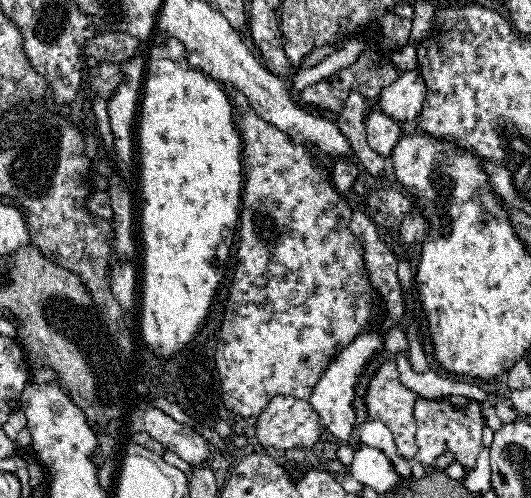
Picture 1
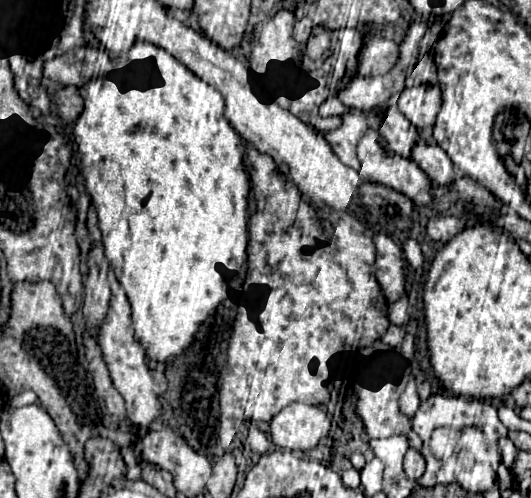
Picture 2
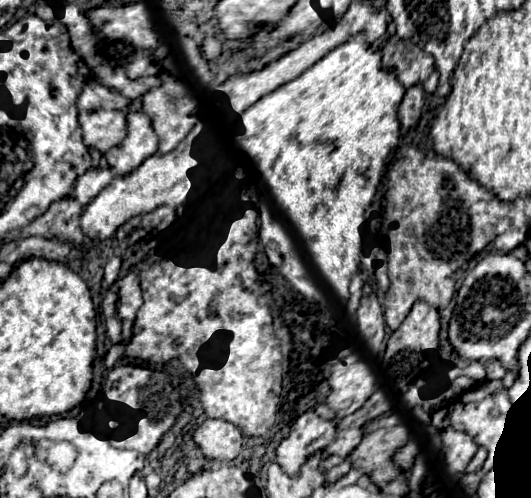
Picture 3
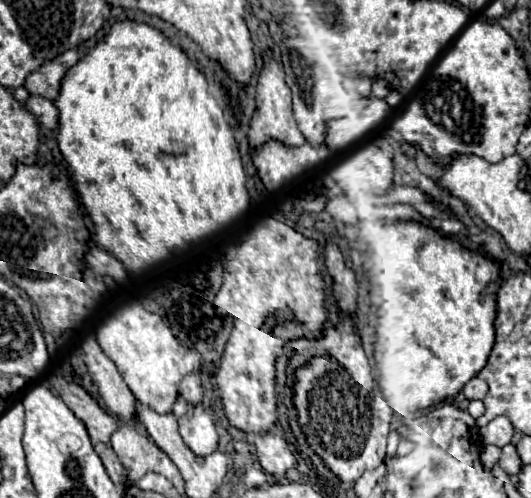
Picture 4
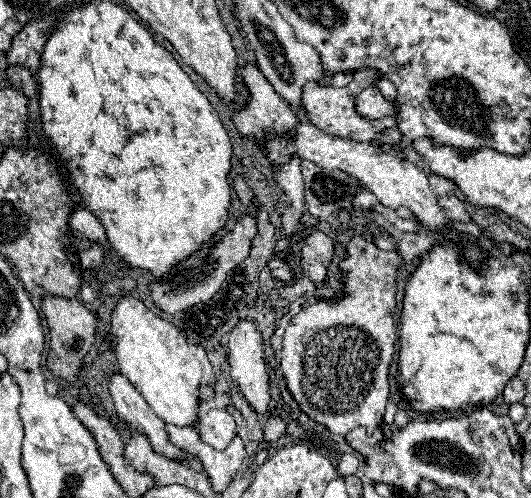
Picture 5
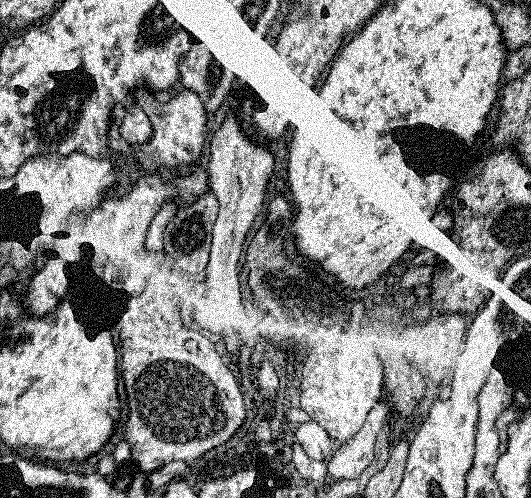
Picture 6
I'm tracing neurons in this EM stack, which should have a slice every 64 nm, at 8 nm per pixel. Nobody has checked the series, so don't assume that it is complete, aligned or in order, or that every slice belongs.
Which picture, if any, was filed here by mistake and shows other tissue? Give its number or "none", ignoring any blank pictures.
none

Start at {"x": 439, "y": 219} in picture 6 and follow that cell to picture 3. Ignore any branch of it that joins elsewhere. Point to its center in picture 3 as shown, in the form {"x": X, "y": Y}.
{"x": 360, "y": 374}

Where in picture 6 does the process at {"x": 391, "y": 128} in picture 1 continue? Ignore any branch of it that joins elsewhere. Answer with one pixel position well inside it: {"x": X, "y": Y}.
{"x": 177, "y": 130}

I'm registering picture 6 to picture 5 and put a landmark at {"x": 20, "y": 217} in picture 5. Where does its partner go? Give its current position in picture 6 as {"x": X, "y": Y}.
{"x": 496, "y": 219}

